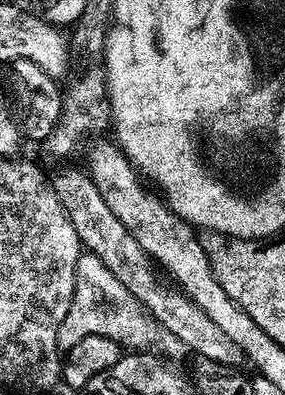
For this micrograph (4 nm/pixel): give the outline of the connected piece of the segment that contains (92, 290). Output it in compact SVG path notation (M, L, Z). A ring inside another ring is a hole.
M79 253L74 273L72 304L58 333L59 351L70 350L72 344L80 344L84 336L108 336L108 340L116 340L123 348L131 346L138 350L153 340L154 330L156 331L155 323L148 320L141 307L127 294L124 286L104 266L102 260L95 253Z

